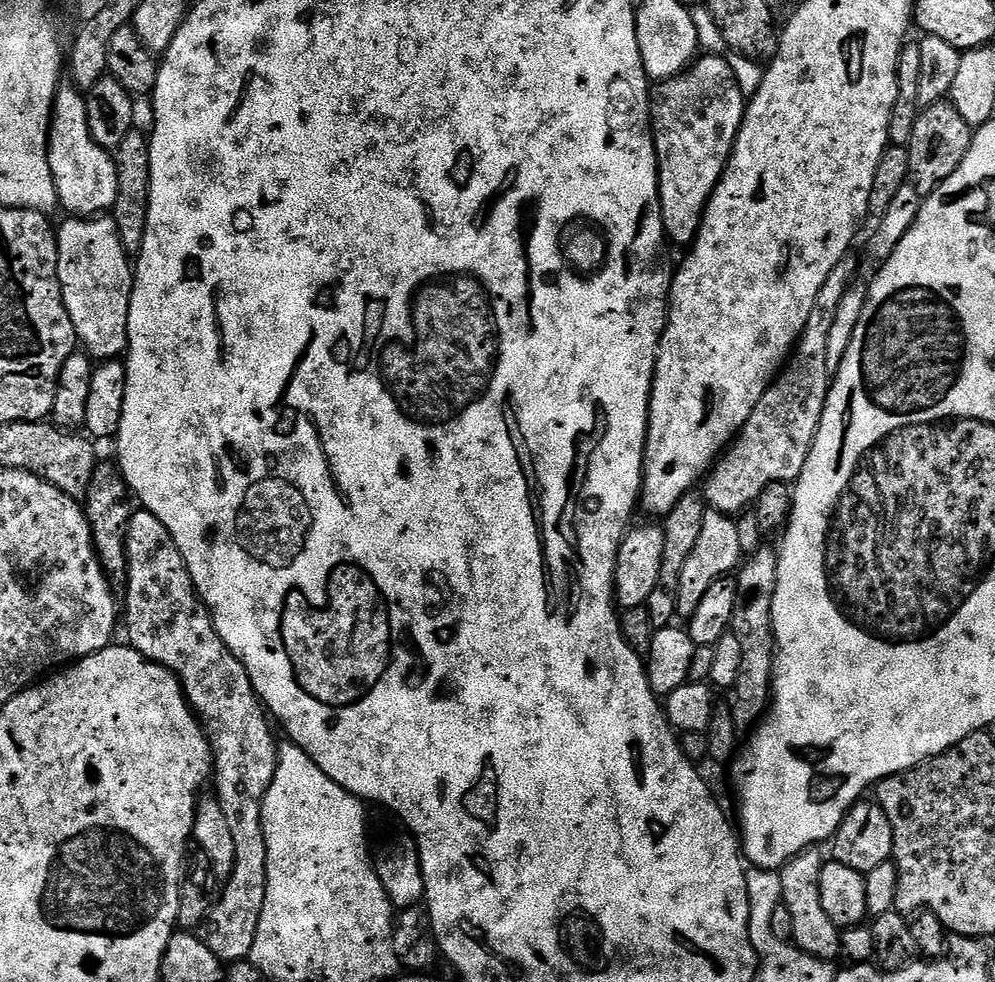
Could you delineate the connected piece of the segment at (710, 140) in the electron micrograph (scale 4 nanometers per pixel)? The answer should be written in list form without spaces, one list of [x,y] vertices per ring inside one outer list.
[[[704,54],[680,75],[661,80],[651,89],[652,137],[656,143],[656,173],[660,187],[660,213],[664,235],[676,244],[691,245],[695,240],[710,198],[728,165],[730,154],[744,121],[746,97],[732,73],[732,65],[723,55]]]

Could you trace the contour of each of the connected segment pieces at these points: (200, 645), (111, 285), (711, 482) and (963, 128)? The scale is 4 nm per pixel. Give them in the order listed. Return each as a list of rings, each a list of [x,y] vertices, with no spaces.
[[[143,510],[133,511],[128,523],[126,552],[128,597],[122,600],[122,620],[128,623],[127,643],[137,648],[147,660],[161,664],[180,679],[184,696],[212,748],[216,784],[214,795],[226,813],[226,823],[230,825],[234,837],[234,870],[202,925],[202,939],[210,954],[222,962],[244,962],[252,955],[254,934],[258,934],[258,918],[262,918],[262,906],[266,902],[266,838],[262,830],[262,802],[266,798],[266,790],[270,790],[270,782],[274,782],[274,770],[278,766],[278,740],[272,737],[273,725],[269,713],[260,703],[244,664],[222,642],[211,612],[197,594],[190,570],[186,570],[186,562],[178,546],[174,546],[170,530],[166,530],[166,526],[162,526],[154,514]]]
[[[111,215],[65,221],[56,233],[58,282],[62,286],[66,314],[74,322],[79,347],[96,362],[123,357],[128,350],[133,261],[122,246],[122,238],[118,238],[118,226]]]
[[[852,254],[843,256],[838,262],[838,266],[834,266],[834,270],[830,270],[830,278],[826,278],[826,286],[822,286],[822,290],[818,290],[818,299],[814,302],[814,310],[810,310],[810,318],[806,321],[800,340],[787,361],[786,367],[772,381],[766,394],[762,394],[758,406],[754,406],[754,410],[747,422],[744,423],[744,428],[740,431],[739,436],[732,441],[727,451],[721,455],[709,471],[706,483],[702,488],[702,495],[711,511],[722,512],[733,518],[739,517],[757,503],[759,496],[768,486],[775,483],[791,485],[802,474],[802,470],[806,466],[806,458],[810,458],[814,438],[820,429],[822,410],[826,410],[828,392],[832,389],[833,373],[829,372],[826,366],[826,349],[830,338],[830,326],[834,323],[834,314],[838,314],[838,306],[841,305],[842,298],[857,279],[854,257],[855,255]]]
[[[951,102],[929,104],[921,111],[907,147],[910,154],[908,183],[918,190],[921,198],[938,190],[938,186],[962,166],[962,158],[966,158],[966,150],[970,150],[973,135],[974,129]]]

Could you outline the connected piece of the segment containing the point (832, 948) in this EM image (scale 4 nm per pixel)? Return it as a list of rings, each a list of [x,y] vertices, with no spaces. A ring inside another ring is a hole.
[[[809,850],[799,852],[789,864],[779,869],[782,878],[782,902],[786,910],[790,910],[790,923],[794,925],[791,943],[819,960],[835,961],[842,952],[842,932],[834,922],[830,922],[830,914],[822,910],[822,870],[825,857],[819,856],[819,851]]]

